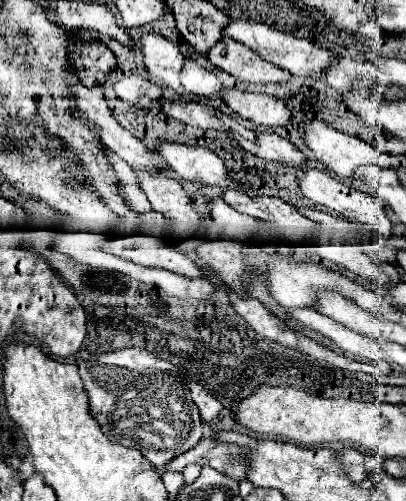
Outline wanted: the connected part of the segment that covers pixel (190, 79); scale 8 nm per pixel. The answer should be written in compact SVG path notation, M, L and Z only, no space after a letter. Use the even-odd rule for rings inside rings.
M187 58L181 70L181 84L185 86L185 92L195 94L197 98L217 98L219 90L223 88L221 78L227 76L221 68L203 68L195 60Z

